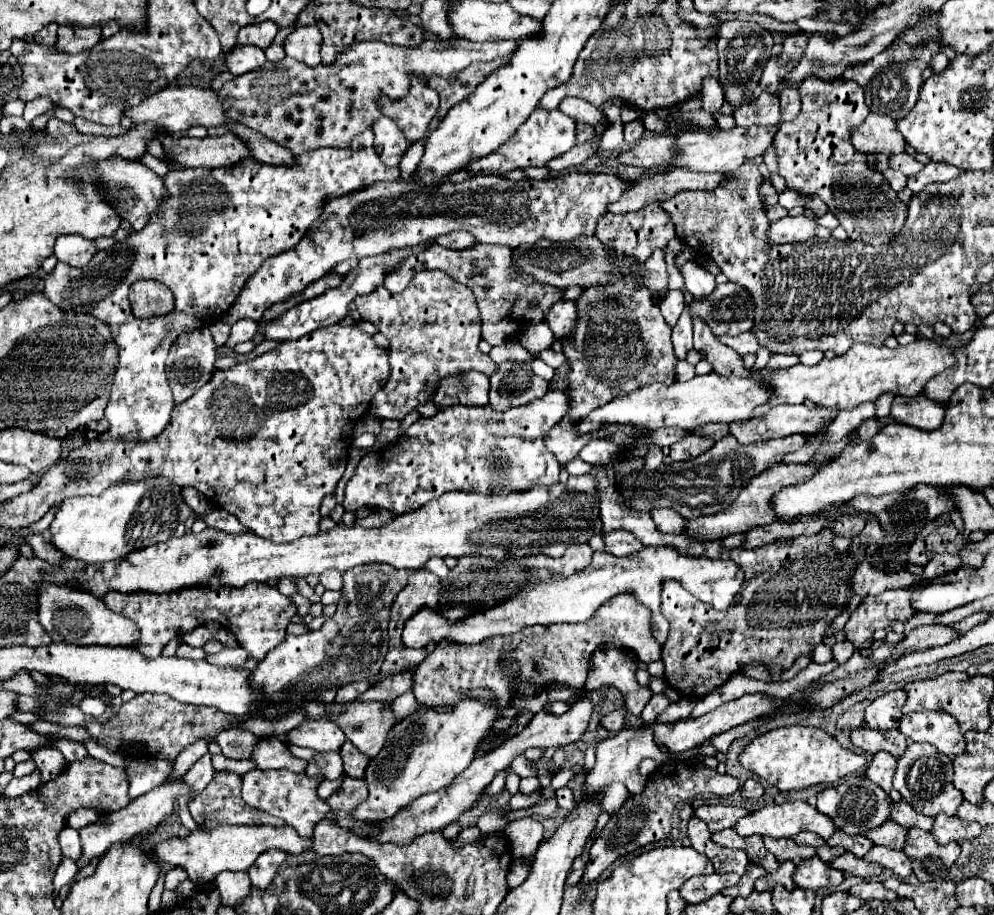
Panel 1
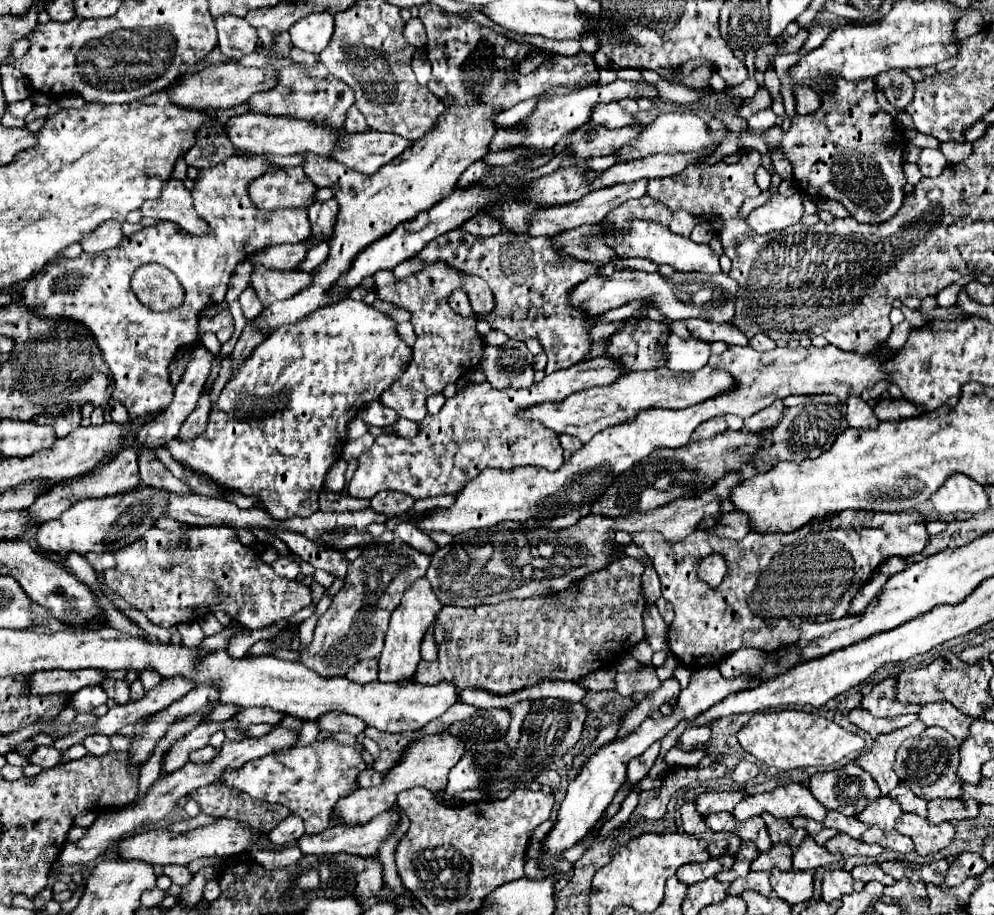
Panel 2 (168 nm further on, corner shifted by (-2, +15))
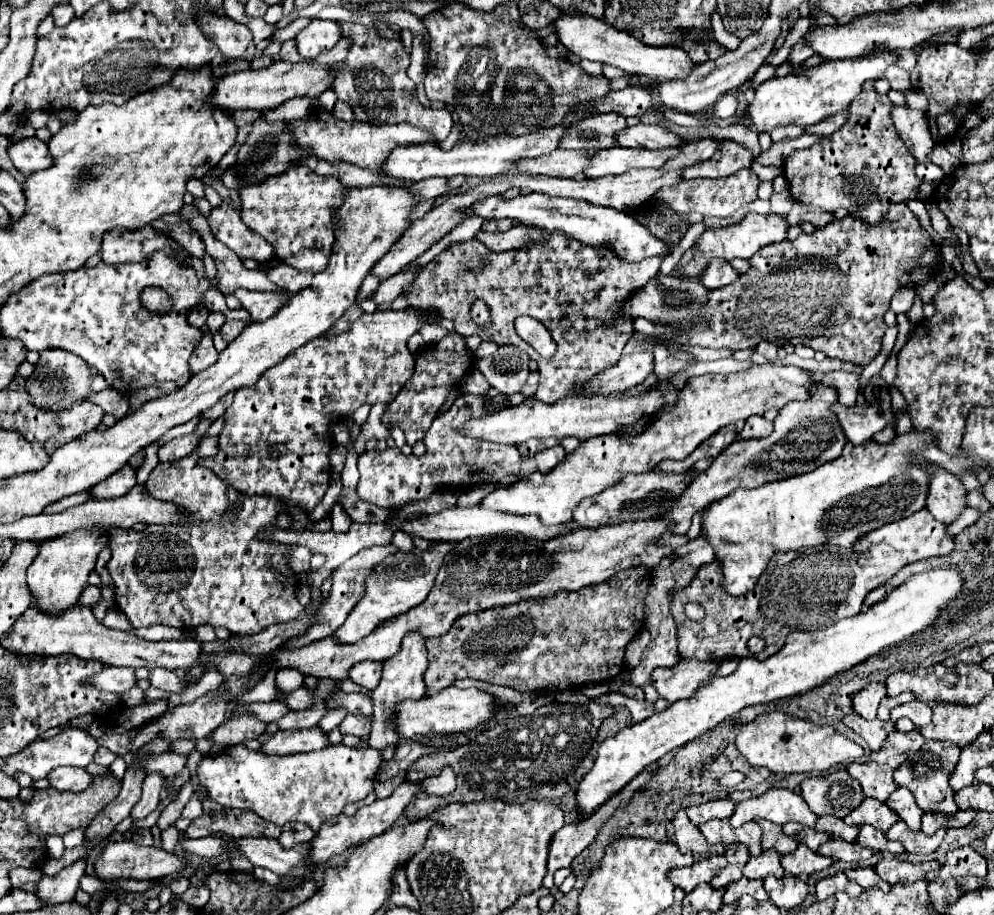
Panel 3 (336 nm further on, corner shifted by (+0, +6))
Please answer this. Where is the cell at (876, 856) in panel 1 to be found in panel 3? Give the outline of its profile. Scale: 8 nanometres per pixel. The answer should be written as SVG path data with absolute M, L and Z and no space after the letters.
M869 825L861 827L859 837L857 837L857 843L859 843L859 845L865 845L865 847L869 847L869 849L873 851L888 851L892 854L899 855L905 853L905 849L901 843L889 840L885 837L883 831L879 831L879 829L875 829L875 827L869 827Z

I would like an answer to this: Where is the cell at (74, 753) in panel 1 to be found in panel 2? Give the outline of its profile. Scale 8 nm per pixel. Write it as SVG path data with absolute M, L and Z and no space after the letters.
M97 734L97 736L89 736L89 738L85 738L83 746L85 746L91 754L101 756L101 754L107 754L107 752L111 750L111 740L109 740L109 736Z

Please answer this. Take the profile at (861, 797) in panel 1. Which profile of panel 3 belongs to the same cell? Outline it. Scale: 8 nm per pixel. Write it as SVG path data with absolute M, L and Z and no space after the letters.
M845 769L825 777L809 777L801 783L801 795L815 815L833 815L845 819L865 799L859 781Z

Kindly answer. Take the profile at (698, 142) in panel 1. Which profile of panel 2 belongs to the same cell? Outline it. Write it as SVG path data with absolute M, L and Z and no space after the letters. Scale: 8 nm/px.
M671 112L671 114L659 114L651 124L647 124L643 128L643 136L639 136L639 140L631 140L631 144L623 144L623 148L619 148L617 162L627 162L627 160L637 160L639 156L651 156L651 154L659 154L659 152L699 152L699 150L709 150L711 154L717 150L715 144L711 144L709 138L709 130L703 124L703 120L697 114L691 112Z

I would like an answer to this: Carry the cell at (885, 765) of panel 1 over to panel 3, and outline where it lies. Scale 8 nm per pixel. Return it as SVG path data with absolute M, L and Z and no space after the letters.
M893 731L883 743L883 747L871 753L867 763L851 763L847 771L861 783L863 793L867 797L885 803L887 797L897 789L897 783L893 781L893 771L903 761L907 761L907 757L915 753L923 743L925 737L917 731L909 733Z

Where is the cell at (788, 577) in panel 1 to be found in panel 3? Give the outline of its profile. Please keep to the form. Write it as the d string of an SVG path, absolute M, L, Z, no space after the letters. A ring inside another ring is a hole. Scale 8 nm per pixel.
M921 509L913 517L865 533L853 549L825 547L775 553L761 575L761 581L741 597L733 597L723 589L723 569L719 561L701 565L693 581L671 597L679 657L697 661L711 661L713 657L719 661L727 657L749 657L747 639L759 635L765 639L765 649L757 659L767 659L781 649L781 643L785 643L785 637L797 627L797 621L805 621L805 629L821 629L839 619L853 617L861 611L865 595L889 581L901 567L919 559L947 555L951 549L953 537L945 533L945 525L933 519L927 509ZM687 603L703 605L705 617L701 621L691 621L685 615Z

